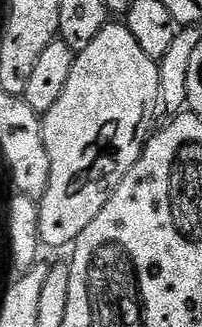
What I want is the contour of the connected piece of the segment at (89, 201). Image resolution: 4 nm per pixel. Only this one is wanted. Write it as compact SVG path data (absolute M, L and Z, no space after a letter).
M107 24L100 36L88 44L88 48L77 51L68 85L60 100L42 118L44 148L50 161L48 188L37 203L39 214L39 236L42 246L69 247L100 216L100 208L108 204L112 192L124 180L126 173L140 160L151 129L150 117L156 114L158 104L158 62L150 58L136 44L136 36L125 24Z

